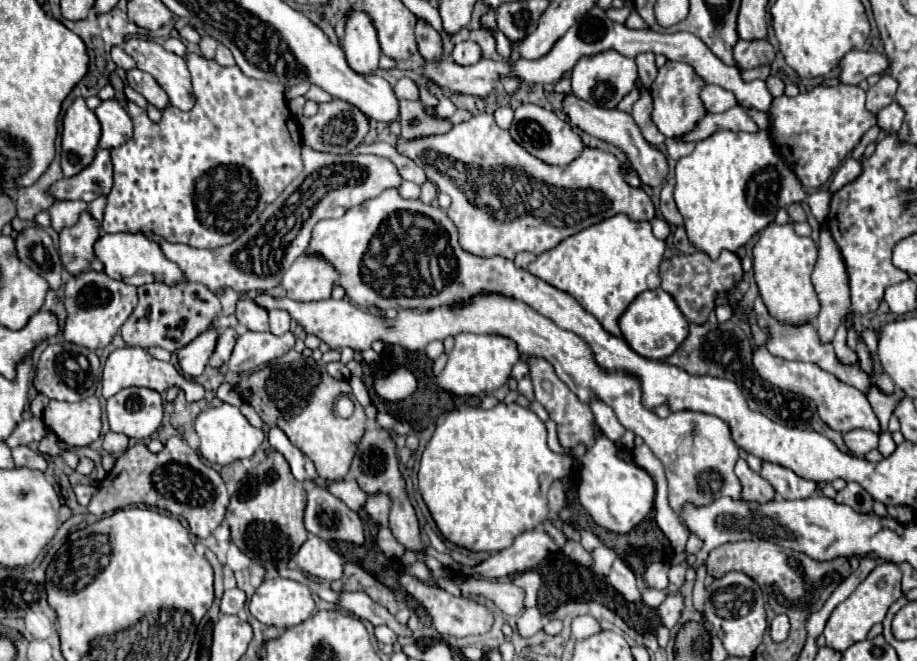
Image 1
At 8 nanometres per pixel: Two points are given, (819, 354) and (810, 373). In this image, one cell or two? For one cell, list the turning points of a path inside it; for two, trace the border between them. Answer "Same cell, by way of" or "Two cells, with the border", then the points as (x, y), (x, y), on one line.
Two cells, with the border (775, 356), (784, 358), (784, 360), (816, 364), (822, 370), (826, 370), (826, 372), (836, 376), (840, 382), (849, 385)

